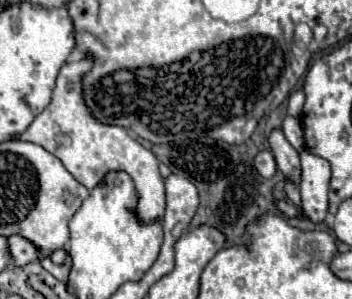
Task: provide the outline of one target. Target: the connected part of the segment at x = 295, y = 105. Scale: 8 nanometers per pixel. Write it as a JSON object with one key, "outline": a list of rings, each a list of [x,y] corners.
{"outline":[[[302,90],[292,92],[292,94],[290,94],[290,100],[288,100],[288,116],[300,118],[302,106],[304,106],[304,92],[302,92]]]}

